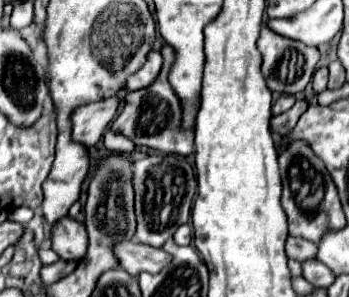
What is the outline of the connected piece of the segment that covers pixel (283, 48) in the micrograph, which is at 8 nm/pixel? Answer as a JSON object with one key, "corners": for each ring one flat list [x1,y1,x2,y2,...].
{"corners":[[262,23,258,49,262,53,262,73,264,73,264,79,268,83,268,89,276,91,280,95,296,95,296,93,304,91,304,87,308,85,308,81,310,81,310,77,316,71,316,65,320,61,318,47,310,47,310,45,304,45,300,41,280,37,280,35,272,33,266,27,266,23]]}

